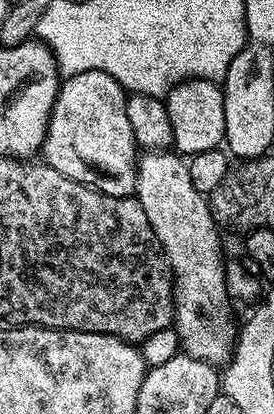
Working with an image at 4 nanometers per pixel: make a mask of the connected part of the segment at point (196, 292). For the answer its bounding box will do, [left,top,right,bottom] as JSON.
[134,150,236,368]

